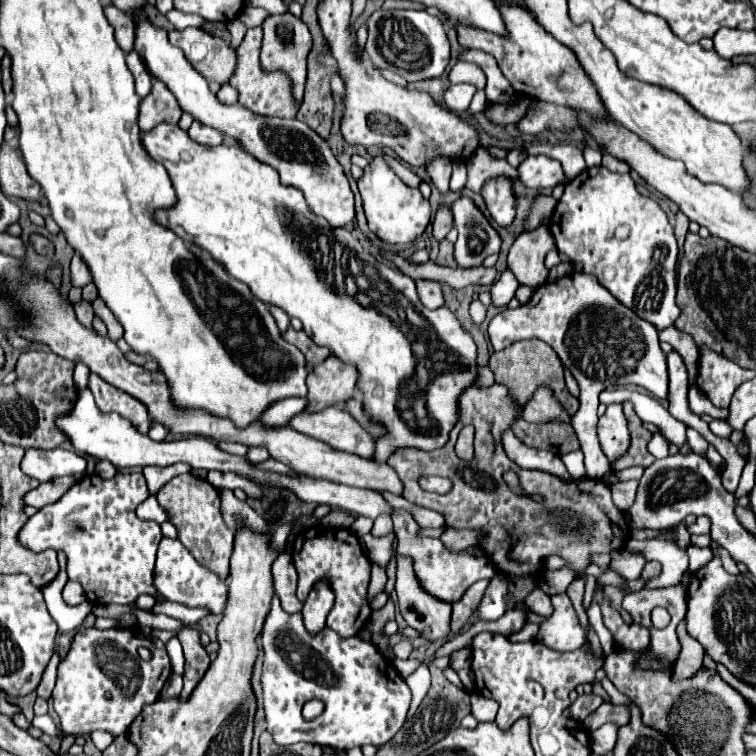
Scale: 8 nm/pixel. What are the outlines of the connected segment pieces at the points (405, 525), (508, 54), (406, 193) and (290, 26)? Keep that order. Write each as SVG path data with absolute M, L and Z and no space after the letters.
M394 509L392 513L392 521L394 521L394 533L398 537L398 553L400 555L408 555L414 559L414 569L416 569L416 577L420 579L420 585L430 593L436 595L442 601L454 603L456 599L460 599L464 595L464 591L480 581L480 579L492 579L492 563L488 561L488 557L470 557L464 551L460 553L450 553L440 539L420 539L416 537L418 525L412 519L410 513L402 511L402 509Z
M500 3L498 7L510 35L498 37L472 27L460 27L458 41L462 47L472 47L492 53L504 77L522 95L530 95L534 99L564 105L570 109L584 107L584 111L592 111L592 115L600 115L600 111L606 111L606 107L600 103L596 85L592 83L592 79L588 79L586 71L580 67L580 61L576 59L572 49L564 47L548 31L544 31L544 27L540 27L540 23L528 11L506 3Z
M374 157L368 163L368 167L364 169L362 179L358 181L358 189L360 189L360 195L362 195L368 227L384 243L408 245L424 233L424 229L430 221L430 203L428 203L428 199L422 197L420 189L408 187L404 181L400 181L382 157Z
M290 11L284 15L268 15L262 23L262 31L264 31L264 39L262 39L262 53L260 53L260 63L262 69L266 71L274 71L274 69L282 69L290 75L292 83L294 83L294 97L296 101L302 101L302 93L304 93L304 81L306 81L306 57L308 51L312 47L312 37L308 27L304 25L302 19L298 19L296 15L292 15Z

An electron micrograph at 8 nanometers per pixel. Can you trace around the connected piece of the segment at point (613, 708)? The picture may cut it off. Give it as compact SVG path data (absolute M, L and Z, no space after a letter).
M602 703L588 719L586 719L586 731L592 733L604 723L614 723L614 725L626 725L628 723L628 709L624 705L612 705L612 703Z

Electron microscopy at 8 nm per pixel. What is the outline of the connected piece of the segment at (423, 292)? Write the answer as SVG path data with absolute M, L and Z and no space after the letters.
M418 279L416 281L416 287L418 287L418 295L420 295L420 301L424 303L424 307L436 309L436 307L444 305L440 283L432 283L432 281L426 281L426 279Z

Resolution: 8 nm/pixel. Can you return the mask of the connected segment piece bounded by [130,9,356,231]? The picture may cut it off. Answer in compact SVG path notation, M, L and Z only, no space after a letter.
M140 9L132 11L130 17L136 23L136 43L134 43L136 53L140 53L148 71L176 95L182 111L190 113L194 119L202 121L204 125L218 129L220 133L240 139L242 149L254 155L258 161L276 169L284 185L298 187L304 193L310 211L318 217L324 217L332 229L336 227L348 231L356 229L354 193L350 189L342 165L334 157L326 139L320 139L316 131L312 131L306 123L298 119L272 119L272 117L254 115L238 103L236 105L218 103L216 95L210 93L208 89L208 81L190 67L184 53L168 41L168 33L162 27L156 27Z

